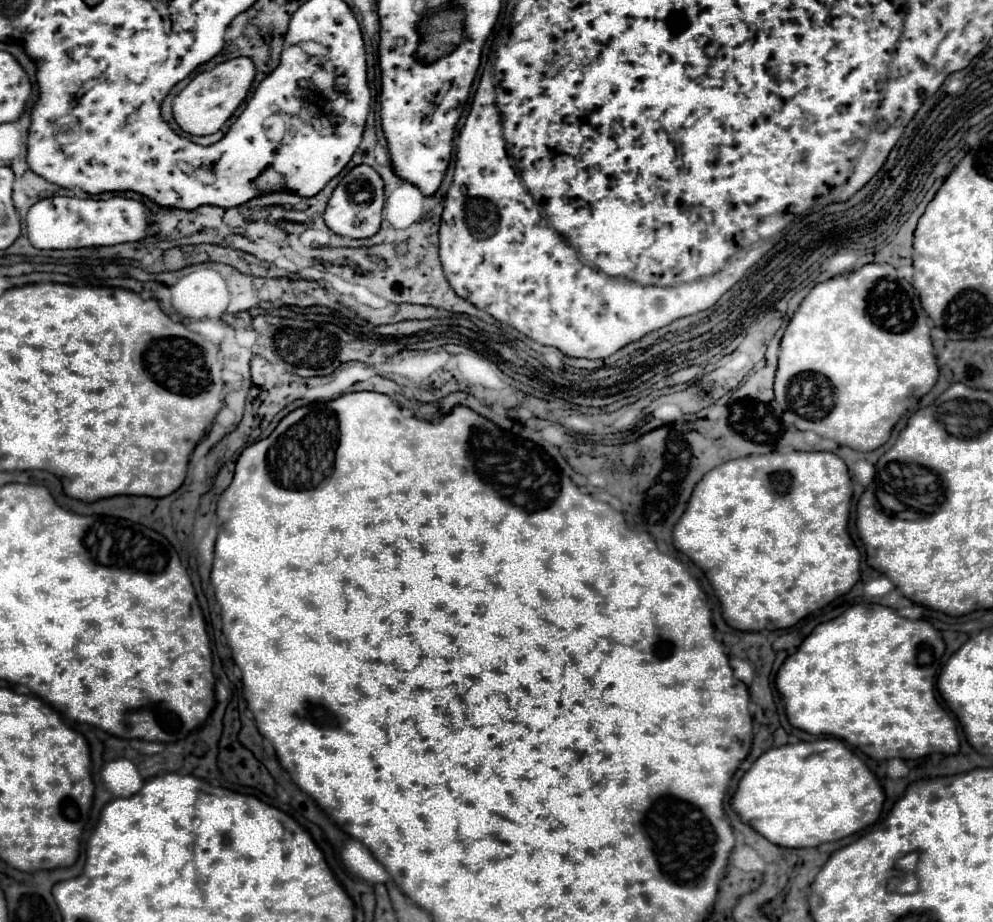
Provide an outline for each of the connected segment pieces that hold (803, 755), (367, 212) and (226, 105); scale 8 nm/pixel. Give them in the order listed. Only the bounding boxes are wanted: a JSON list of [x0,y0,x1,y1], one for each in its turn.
[[731,738,883,848],[325,166,383,238],[173,58,255,136]]

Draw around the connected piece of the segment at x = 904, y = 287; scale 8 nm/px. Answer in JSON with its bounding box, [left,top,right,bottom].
[775,264,939,452]

